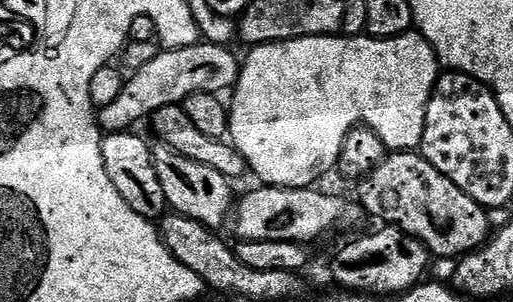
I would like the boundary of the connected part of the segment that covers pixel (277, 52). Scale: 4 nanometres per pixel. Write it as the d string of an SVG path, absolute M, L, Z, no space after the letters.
M403 32L401 36L391 36L382 38L381 36L345 36L337 34L335 36L303 36L293 40L283 40L273 44L258 44L251 49L252 52L243 61L240 77L236 80L234 95L236 101L230 104L230 140L234 147L240 151L245 165L257 176L257 181L273 188L311 188L328 171L335 169L340 162L340 151L344 145L344 139L350 135L353 128L366 127L373 128L382 138L382 142L389 150L397 152L407 152L419 149L422 142L422 130L426 126L426 106L430 102L430 94L436 85L436 78L442 71L442 65L436 59L436 52L426 42L419 32Z

